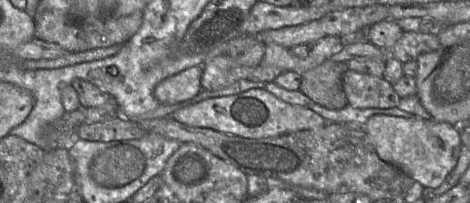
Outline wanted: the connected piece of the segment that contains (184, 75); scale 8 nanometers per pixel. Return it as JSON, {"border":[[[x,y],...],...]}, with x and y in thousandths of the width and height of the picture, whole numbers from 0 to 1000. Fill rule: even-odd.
{"border":[[[411,325],[353,384],[328,433],[328,478],[349,517],[368,517],[413,483],[430,438],[432,330]]]}

